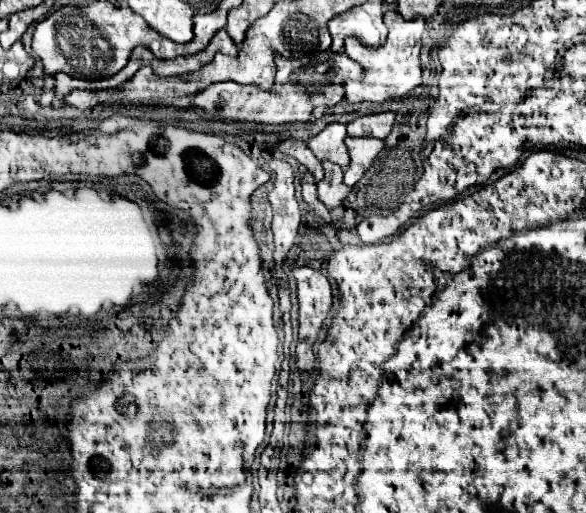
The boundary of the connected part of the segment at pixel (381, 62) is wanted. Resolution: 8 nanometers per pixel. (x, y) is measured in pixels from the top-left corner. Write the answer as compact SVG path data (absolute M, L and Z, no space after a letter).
M389 12L389 36L383 46L371 48L361 44L357 38L349 36L345 40L345 54L363 66L363 80L345 82L345 100L359 102L385 102L391 98L407 96L413 88L421 84L421 66L419 66L419 50L421 50L421 34L425 30L425 20L405 20L397 12Z

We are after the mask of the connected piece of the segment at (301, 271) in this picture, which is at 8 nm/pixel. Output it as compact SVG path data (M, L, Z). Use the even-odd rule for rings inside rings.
M299 266L293 268L293 276L297 280L297 302L299 302L299 340L295 346L295 356L297 356L297 366L299 372L311 374L315 372L315 354L313 354L313 344L319 336L319 330L323 328L323 322L331 314L333 306L333 296L327 296L327 276L317 272L311 266Z

